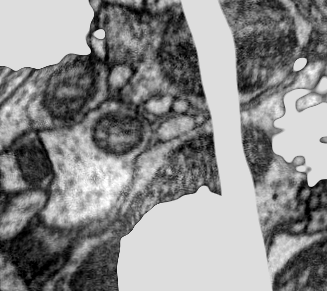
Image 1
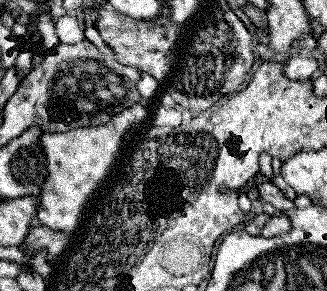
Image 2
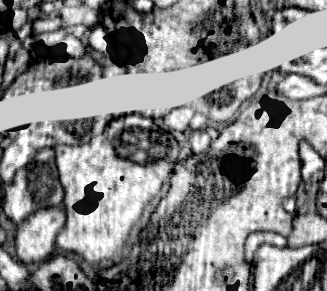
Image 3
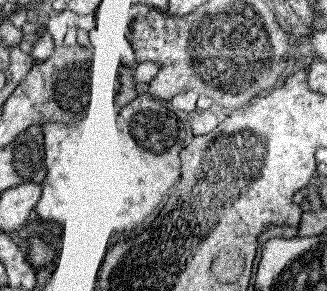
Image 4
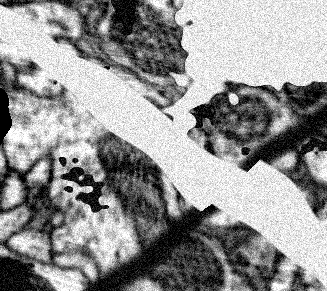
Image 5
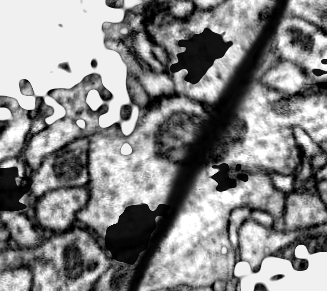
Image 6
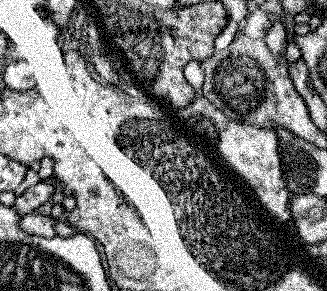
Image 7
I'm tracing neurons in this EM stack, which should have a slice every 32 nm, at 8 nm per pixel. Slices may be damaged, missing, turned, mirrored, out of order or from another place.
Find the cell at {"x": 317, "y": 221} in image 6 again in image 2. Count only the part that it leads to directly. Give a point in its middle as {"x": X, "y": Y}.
{"x": 279, "y": 225}

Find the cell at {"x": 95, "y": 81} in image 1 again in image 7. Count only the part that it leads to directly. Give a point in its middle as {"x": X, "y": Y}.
{"x": 246, "y": 84}

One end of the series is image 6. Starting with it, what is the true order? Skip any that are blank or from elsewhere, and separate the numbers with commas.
6, 3, 5, 4, 1, 7, 2

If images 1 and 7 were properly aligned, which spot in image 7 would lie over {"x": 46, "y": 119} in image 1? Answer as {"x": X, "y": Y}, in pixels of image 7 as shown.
{"x": 262, "y": 117}

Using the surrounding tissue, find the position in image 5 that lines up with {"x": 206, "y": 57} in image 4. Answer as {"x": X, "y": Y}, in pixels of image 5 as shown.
{"x": 175, "y": 54}

